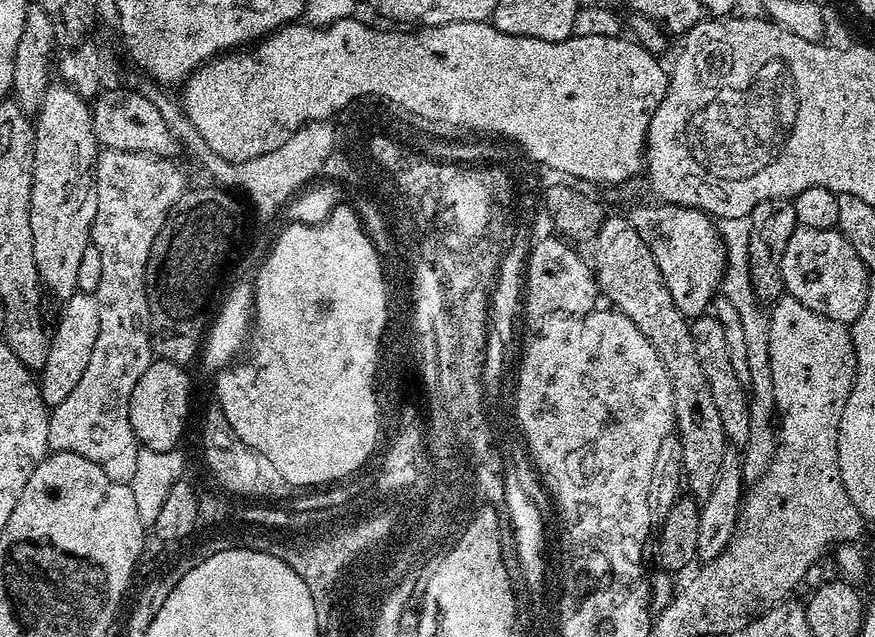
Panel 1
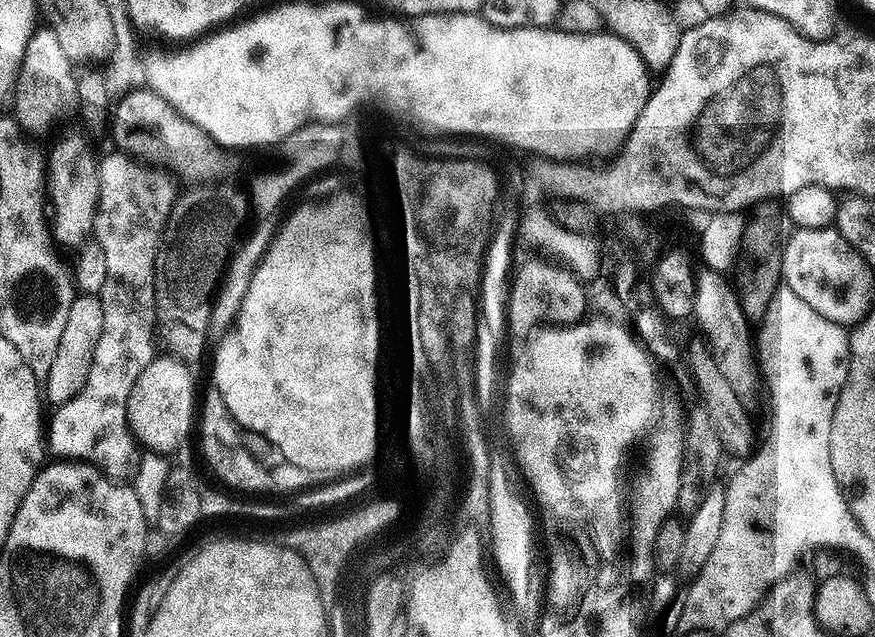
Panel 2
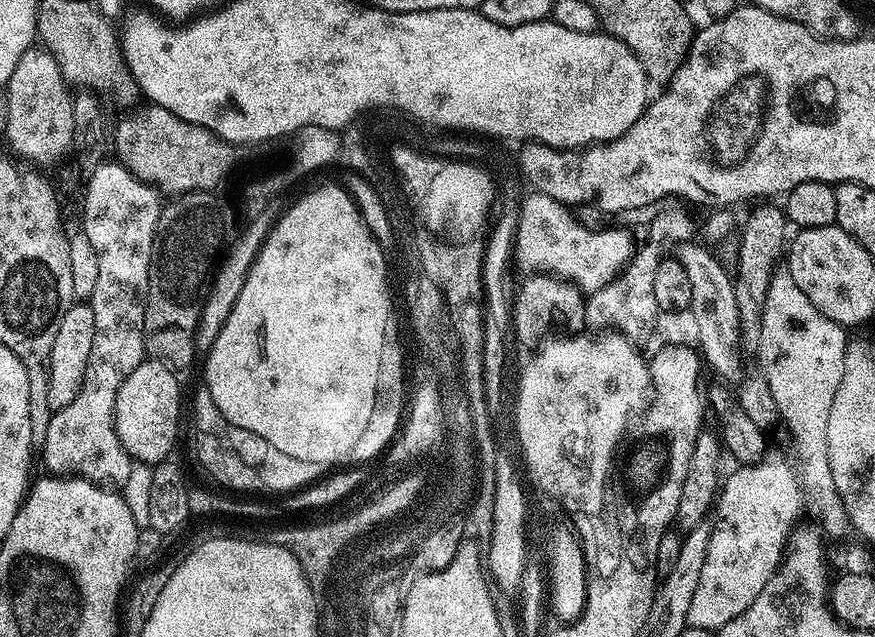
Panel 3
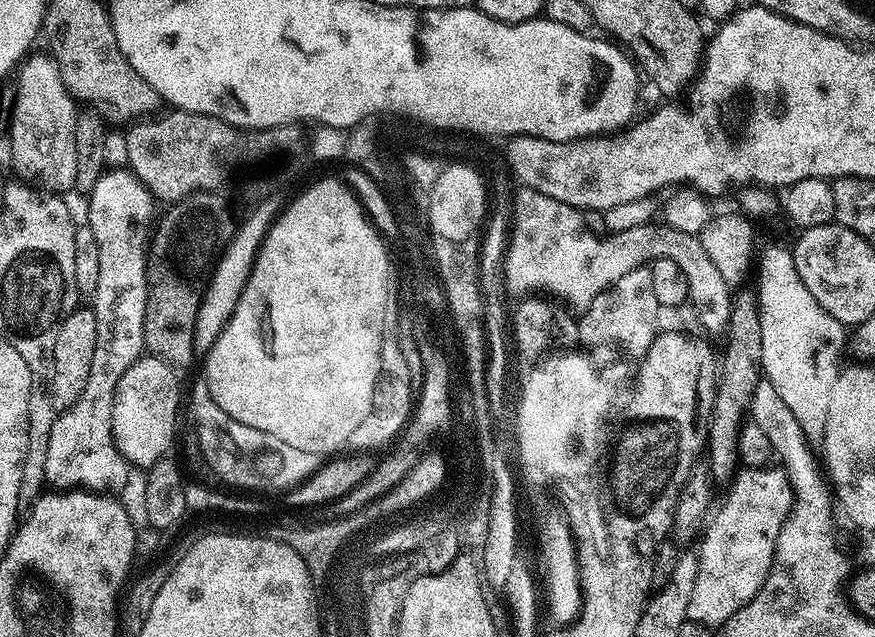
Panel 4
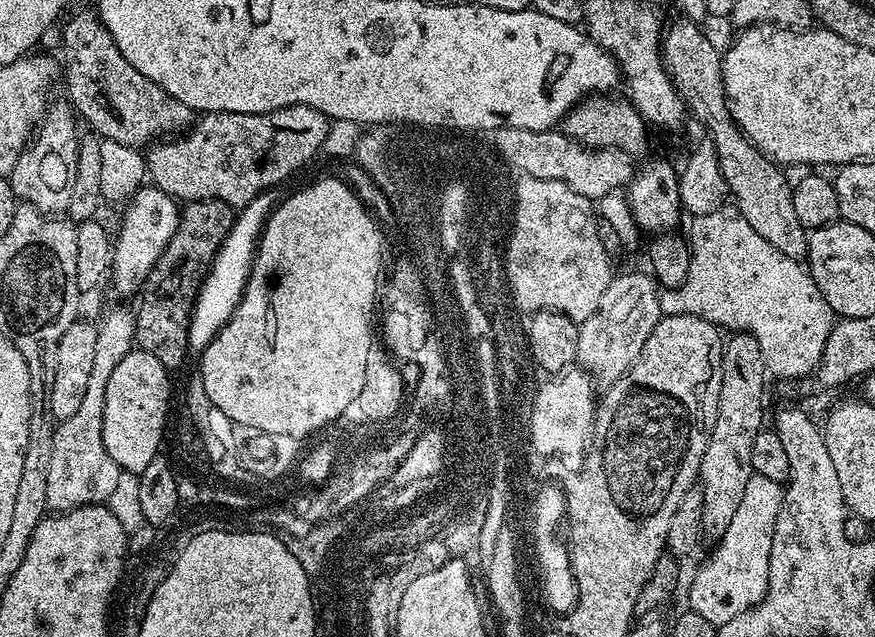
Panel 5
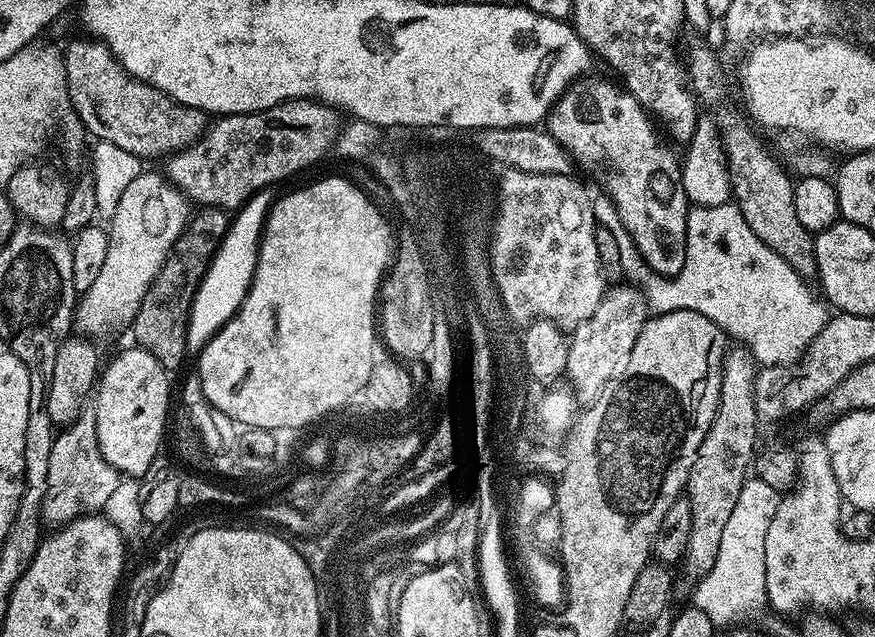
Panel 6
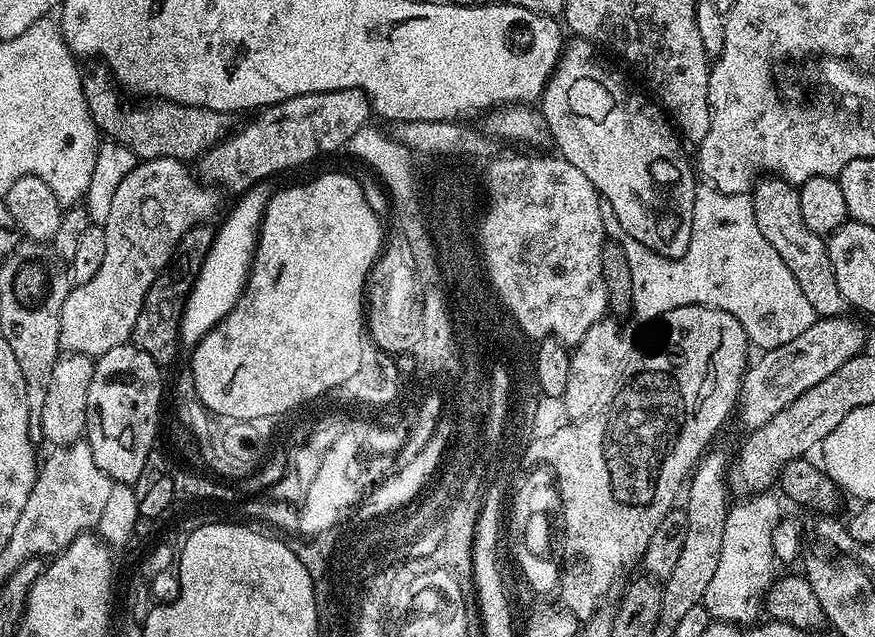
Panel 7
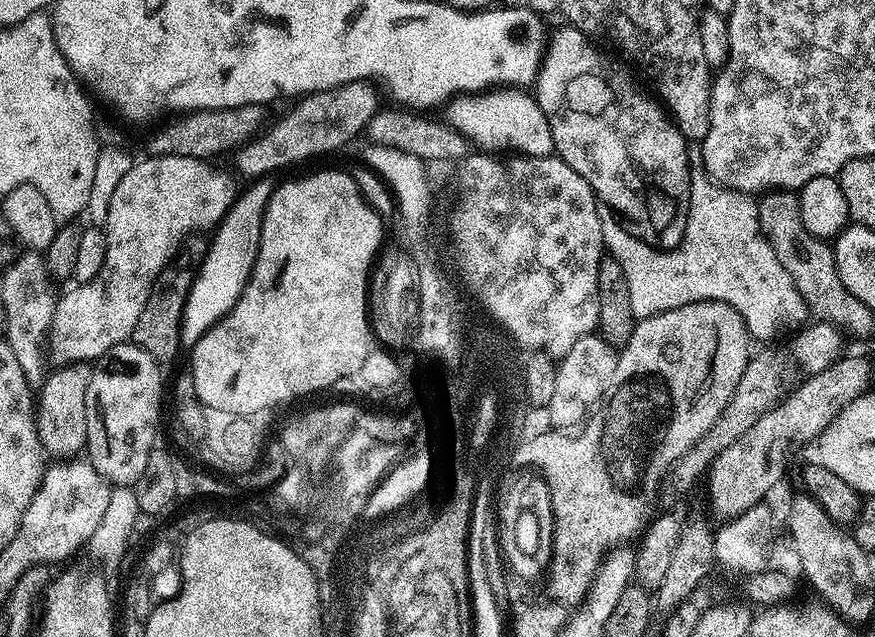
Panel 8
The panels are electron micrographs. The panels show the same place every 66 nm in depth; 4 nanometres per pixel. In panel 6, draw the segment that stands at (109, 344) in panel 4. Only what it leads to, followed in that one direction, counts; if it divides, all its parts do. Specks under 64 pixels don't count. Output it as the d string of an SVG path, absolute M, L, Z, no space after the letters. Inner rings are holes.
M95 411L81 412L73 424L57 431L54 450L50 450L50 472L46 474L46 490L40 503L40 514L54 526L63 526L79 516L103 513L106 498L122 479L119 472L106 458L102 458L98 446Z

